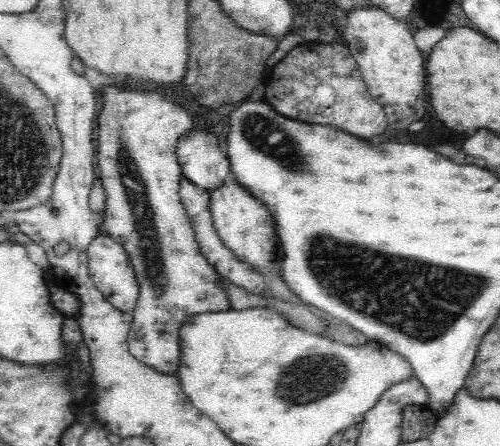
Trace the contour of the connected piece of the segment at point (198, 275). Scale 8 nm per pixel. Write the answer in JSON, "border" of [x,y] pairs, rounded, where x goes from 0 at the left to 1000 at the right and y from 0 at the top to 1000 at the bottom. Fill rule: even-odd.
{"border":[[[220,186],[218,191],[208,191],[200,200],[200,224],[204,231],[202,249],[198,249],[198,256],[190,267],[194,269],[194,280],[198,285],[192,332],[200,392],[194,397],[202,399],[202,406],[206,406],[206,419],[210,419],[212,428],[212,460],[206,471],[206,491],[200,500],[202,522],[226,534],[226,540],[232,540],[234,545],[244,545],[244,552],[264,590],[276,637],[280,639],[280,659],[266,700],[266,726],[262,729],[254,778],[260,783],[266,800],[272,800],[290,821],[302,823],[308,832],[318,834],[318,839],[344,839],[346,843],[352,843],[356,821],[360,818],[358,742],[370,715],[378,715],[378,711],[396,704],[456,697],[462,691],[448,643],[442,641],[442,635],[434,632],[436,612],[426,596],[418,594],[418,587],[412,585],[412,576],[402,567],[392,531],[388,529],[386,511],[380,504],[370,462],[356,437],[358,401],[364,392],[364,379],[356,363],[356,352],[352,350],[352,327],[362,303],[366,303],[370,294],[378,294],[386,287],[386,267],[378,262],[374,247],[360,235],[354,235],[344,224],[336,224],[328,213],[322,213],[312,204],[282,204],[280,200],[274,200],[274,204],[258,204],[252,195],[238,195],[236,191]]]}

